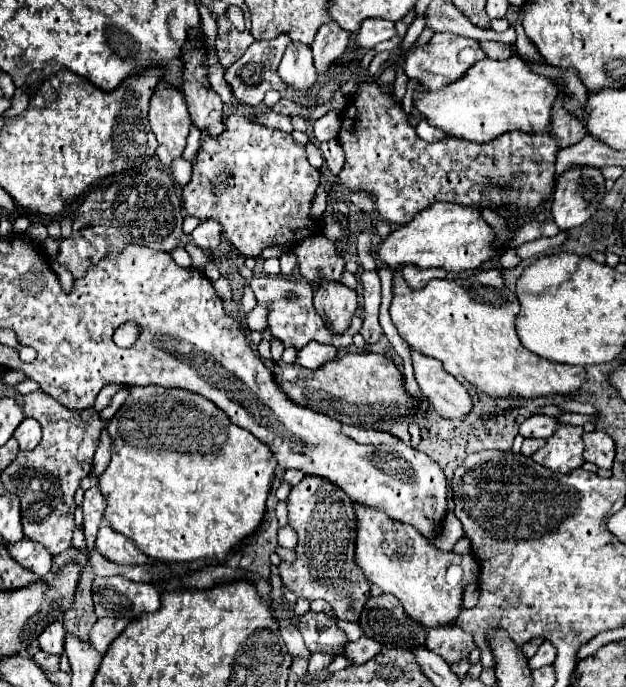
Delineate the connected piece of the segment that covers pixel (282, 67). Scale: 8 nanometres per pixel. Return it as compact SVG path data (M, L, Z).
M290 43L284 51L284 57L278 65L282 81L296 89L308 89L316 81L316 67L312 61L312 49L304 43Z

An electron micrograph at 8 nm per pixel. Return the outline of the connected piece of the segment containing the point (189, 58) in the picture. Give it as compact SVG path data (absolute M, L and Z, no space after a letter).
M186 45L184 63L182 93L186 97L192 123L198 129L208 131L208 135L218 137L224 131L224 103L208 83L208 71L202 67L202 51L194 49L194 45Z

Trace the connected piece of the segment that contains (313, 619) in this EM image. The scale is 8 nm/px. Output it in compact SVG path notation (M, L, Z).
M288 609L292 613L290 623L300 631L304 637L304 643L310 653L330 653L330 655L340 655L344 653L344 647L348 643L346 633L336 625L336 617L320 611L308 611L302 617L294 615L294 609Z

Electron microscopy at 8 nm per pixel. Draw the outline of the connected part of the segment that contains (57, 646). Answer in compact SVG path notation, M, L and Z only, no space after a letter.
M60 621L52 623L50 627L46 627L42 631L42 635L38 637L38 643L40 643L40 649L46 651L46 653L62 653L62 643L64 643L64 637L66 637L66 629Z

